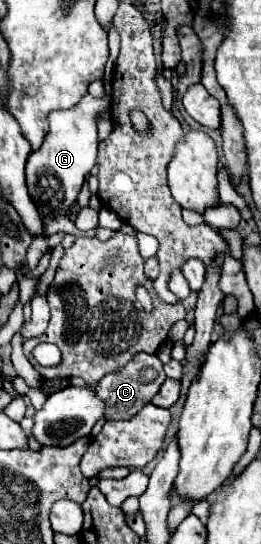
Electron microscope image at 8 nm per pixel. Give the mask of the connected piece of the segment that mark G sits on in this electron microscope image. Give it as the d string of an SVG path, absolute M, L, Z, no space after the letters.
M90 94L82 96L76 108L50 112L48 124L50 130L40 146L40 150L32 152L26 162L26 184L30 198L42 216L68 212L68 208L78 200L80 188L84 184L86 174L96 164L98 136L96 136L96 116L110 108L110 96L94 98Z

